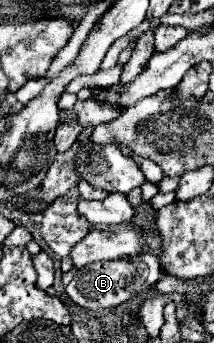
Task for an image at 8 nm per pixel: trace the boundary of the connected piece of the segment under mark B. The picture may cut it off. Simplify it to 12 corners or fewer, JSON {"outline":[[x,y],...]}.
{"outline":[[150,253],[82,267],[66,293],[106,309],[160,277]]}

